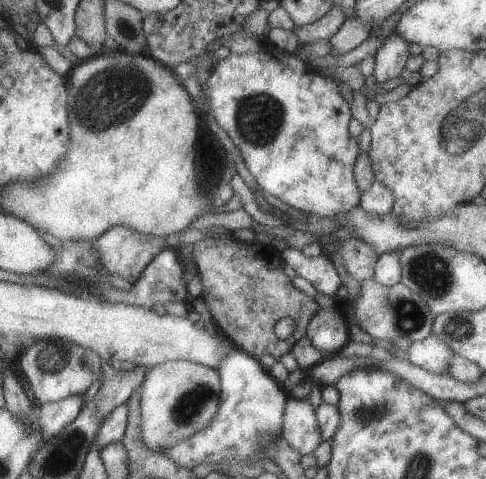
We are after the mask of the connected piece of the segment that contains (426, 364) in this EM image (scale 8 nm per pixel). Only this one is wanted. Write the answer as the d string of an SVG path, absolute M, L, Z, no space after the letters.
M436 335L427 336L421 341L414 341L404 352L404 358L412 364L434 374L450 375L448 362L452 356L454 352L450 346L444 344Z

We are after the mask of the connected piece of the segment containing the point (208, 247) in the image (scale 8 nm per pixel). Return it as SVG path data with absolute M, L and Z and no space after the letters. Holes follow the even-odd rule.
M208 237L194 243L192 258L196 261L198 274L202 280L203 288L199 300L208 304L212 319L225 333L231 342L234 342L243 351L250 356L260 359L264 354L270 354L275 359L279 359L284 354L292 351L292 348L298 340L307 334L307 328L312 317L321 309L314 297L308 296L298 288L294 287L290 278L285 274L285 260L281 252L272 244L261 244L258 241L239 241L234 237ZM285 316L292 318L296 322L296 329L287 339L279 339L274 326Z

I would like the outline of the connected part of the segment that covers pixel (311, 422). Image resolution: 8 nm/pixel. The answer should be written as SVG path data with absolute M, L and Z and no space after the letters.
M290 397L284 414L282 437L301 456L313 454L323 440L312 403L309 399Z

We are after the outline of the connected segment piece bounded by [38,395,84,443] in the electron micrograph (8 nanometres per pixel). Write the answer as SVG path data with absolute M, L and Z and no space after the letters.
M82 395L69 396L58 402L46 403L39 406L38 426L43 443L58 436L68 424L78 418L82 410Z

